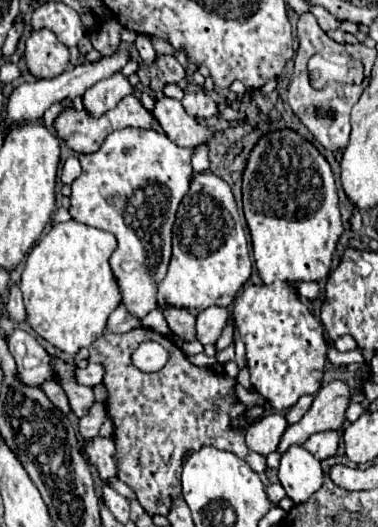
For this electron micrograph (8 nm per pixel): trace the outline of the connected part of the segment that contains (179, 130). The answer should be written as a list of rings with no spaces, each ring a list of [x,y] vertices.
[[[158,99],[152,115],[160,123],[168,139],[172,139],[180,147],[196,147],[212,137],[212,131],[208,127],[198,125],[196,119],[186,115],[182,103],[176,99]]]

